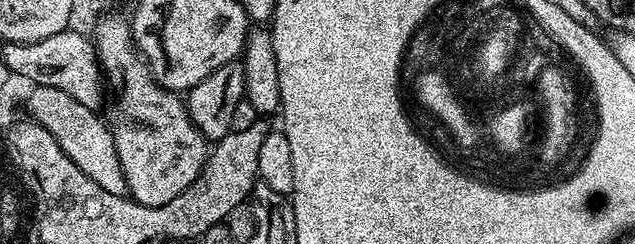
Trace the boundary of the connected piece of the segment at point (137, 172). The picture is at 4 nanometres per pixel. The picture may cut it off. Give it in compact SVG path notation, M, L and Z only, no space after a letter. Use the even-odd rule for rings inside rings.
M106 16L92 31L92 43L98 54L98 63L107 73L114 72L114 80L118 83L118 92L128 107L134 108L138 116L146 124L126 124L123 128L113 129L116 142L116 154L120 154L120 166L124 170L126 187L129 195L144 206L160 206L164 202L172 202L189 184L202 175L202 168L206 164L208 155L208 141L202 135L186 113L183 97L176 92L170 92L160 87L150 73L150 68L145 60L138 55L138 49L134 46L134 37L130 34L130 25L125 19L118 16Z

